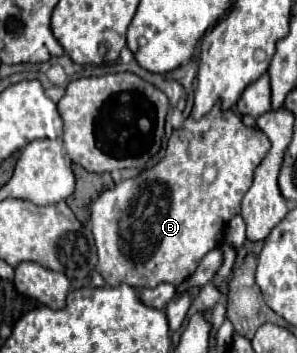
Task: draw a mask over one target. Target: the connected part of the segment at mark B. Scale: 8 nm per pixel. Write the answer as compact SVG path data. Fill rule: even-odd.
M216 106L198 122L186 118L186 122L170 136L166 156L156 166L144 170L138 178L122 180L92 202L90 224L98 248L96 272L108 286L128 284L132 288L156 288L160 282L174 286L182 284L196 270L202 256L206 256L222 242L224 228L230 218L240 212L242 196L252 186L254 170L266 156L268 148L270 140L258 128L244 126L240 116L236 116L232 110L222 112L220 106ZM208 166L214 166L216 176L214 182L204 184L202 174Z

